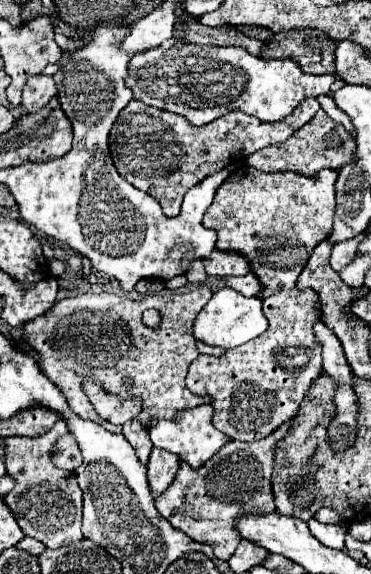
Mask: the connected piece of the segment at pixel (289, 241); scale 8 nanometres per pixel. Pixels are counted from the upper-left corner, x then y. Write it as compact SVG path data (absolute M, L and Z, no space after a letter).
M241 166L233 170L231 176L219 186L213 204L205 212L203 224L217 230L217 250L235 250L249 258L251 272L255 272L263 284L259 298L267 298L279 290L295 288L297 276L301 274L313 248L321 240L329 238L335 212L335 180L337 172L329 168L305 178L295 172L259 172L251 166Z

